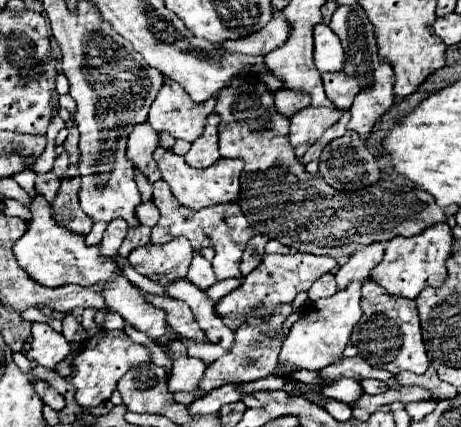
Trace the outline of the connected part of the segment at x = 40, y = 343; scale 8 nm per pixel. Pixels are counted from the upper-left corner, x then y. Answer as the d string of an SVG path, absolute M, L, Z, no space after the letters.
M33 323L31 333L33 333L33 343L27 353L27 359L35 361L37 365L49 371L55 371L57 365L69 355L71 345L61 333L53 331L47 323Z

